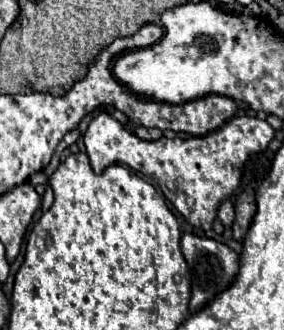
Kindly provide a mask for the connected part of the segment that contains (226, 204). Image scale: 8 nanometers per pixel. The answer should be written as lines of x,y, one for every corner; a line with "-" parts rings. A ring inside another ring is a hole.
227,198
227,200
223,200
221,206
219,206
219,220
223,222
223,226
231,226
233,216
235,216
235,212
233,212
233,202

